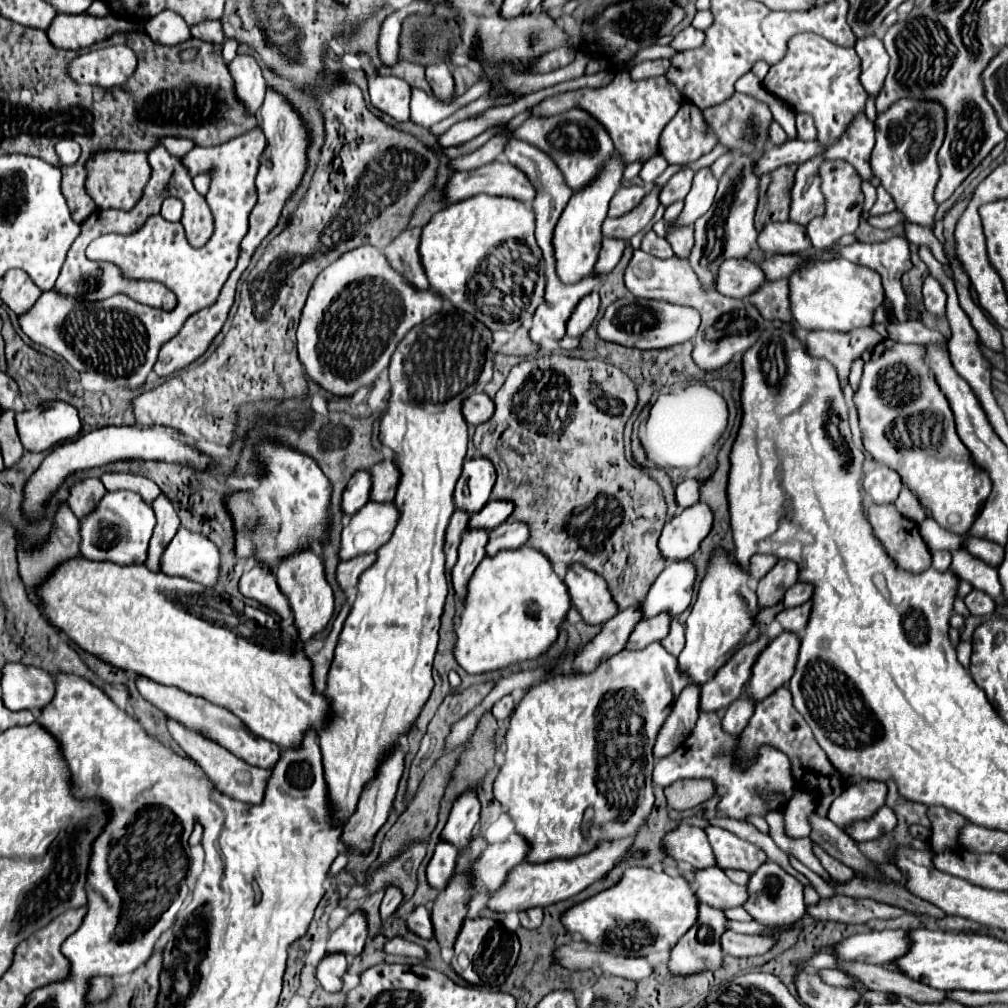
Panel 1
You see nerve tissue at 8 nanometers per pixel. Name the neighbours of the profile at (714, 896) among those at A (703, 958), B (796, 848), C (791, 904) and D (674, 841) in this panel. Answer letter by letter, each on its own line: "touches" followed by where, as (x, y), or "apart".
A: touches (711, 906)
B: apart
C: touches (748, 896)
D: touches (708, 867)

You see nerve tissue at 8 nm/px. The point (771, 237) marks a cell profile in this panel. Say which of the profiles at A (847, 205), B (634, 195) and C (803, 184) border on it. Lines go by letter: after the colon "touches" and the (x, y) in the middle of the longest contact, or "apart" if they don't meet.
A: touches (809, 238)
B: apart
C: touches (797, 222)

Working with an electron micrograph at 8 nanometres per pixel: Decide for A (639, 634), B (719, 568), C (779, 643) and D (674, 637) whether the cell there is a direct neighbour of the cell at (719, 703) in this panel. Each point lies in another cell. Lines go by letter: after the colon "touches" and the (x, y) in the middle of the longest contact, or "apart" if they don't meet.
A: apart
B: touches (722, 666)
C: touches (752, 666)
D: apart

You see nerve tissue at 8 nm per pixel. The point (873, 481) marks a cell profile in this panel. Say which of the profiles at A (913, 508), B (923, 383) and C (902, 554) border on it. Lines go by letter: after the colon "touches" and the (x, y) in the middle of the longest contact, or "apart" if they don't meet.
A: touches (898, 494)
B: touches (892, 469)
C: touches (881, 504)

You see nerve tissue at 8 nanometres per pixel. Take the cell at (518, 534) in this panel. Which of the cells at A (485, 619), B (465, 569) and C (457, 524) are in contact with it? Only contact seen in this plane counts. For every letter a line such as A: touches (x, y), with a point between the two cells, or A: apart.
A: touches (504, 550)
B: touches (486, 544)
C: apart

